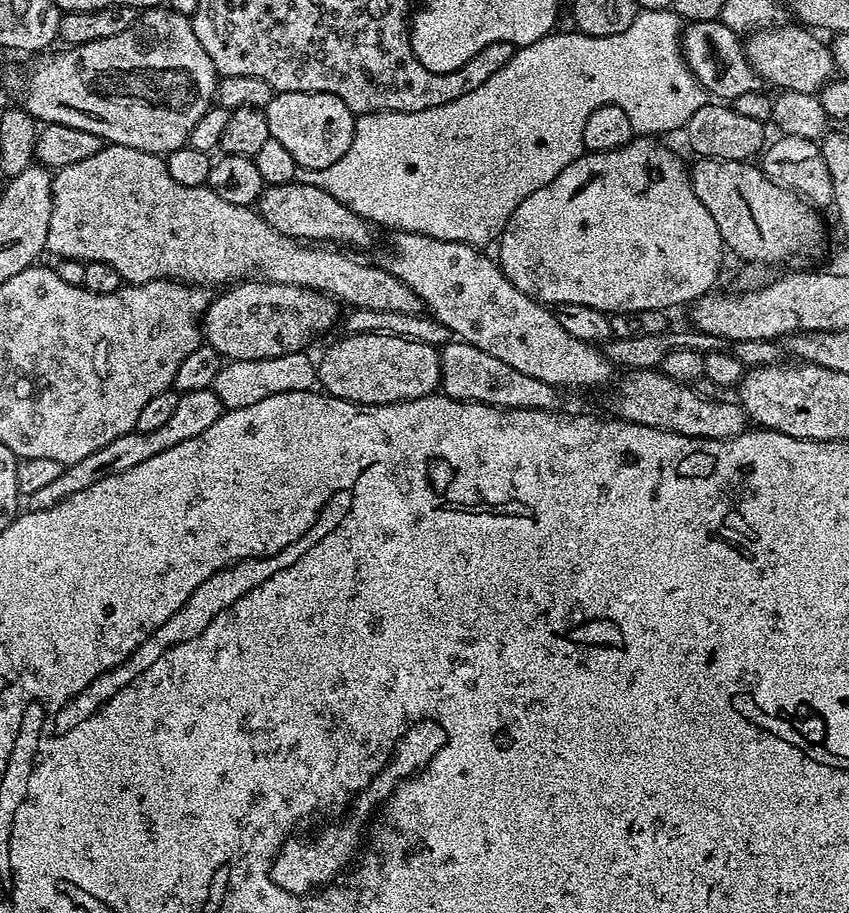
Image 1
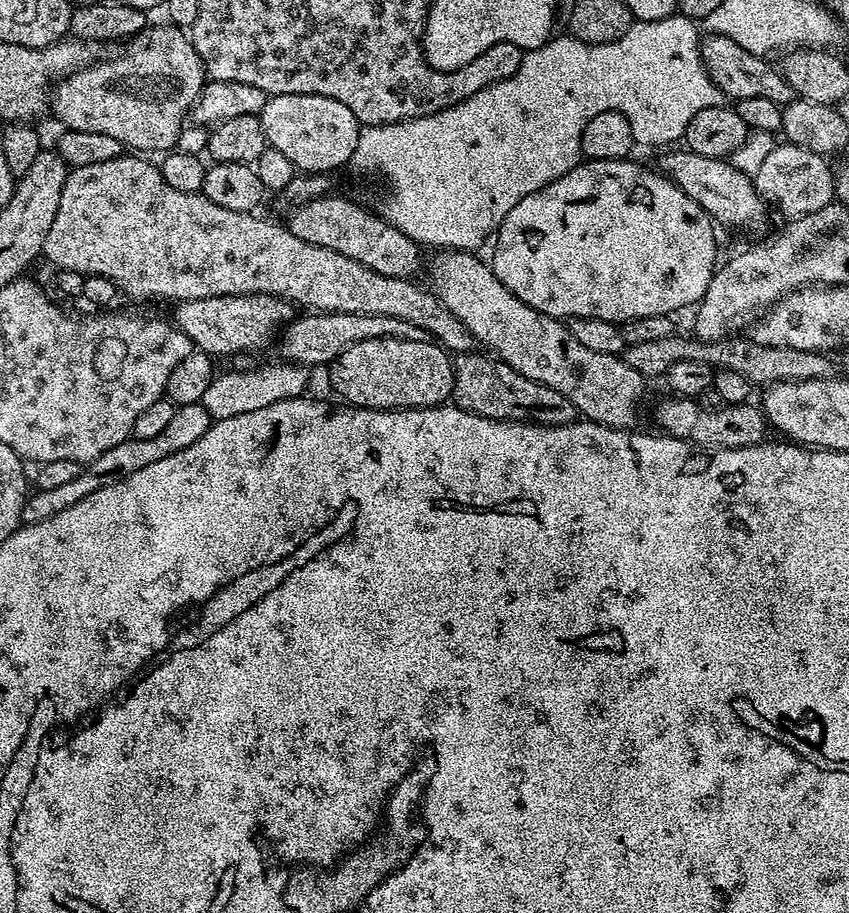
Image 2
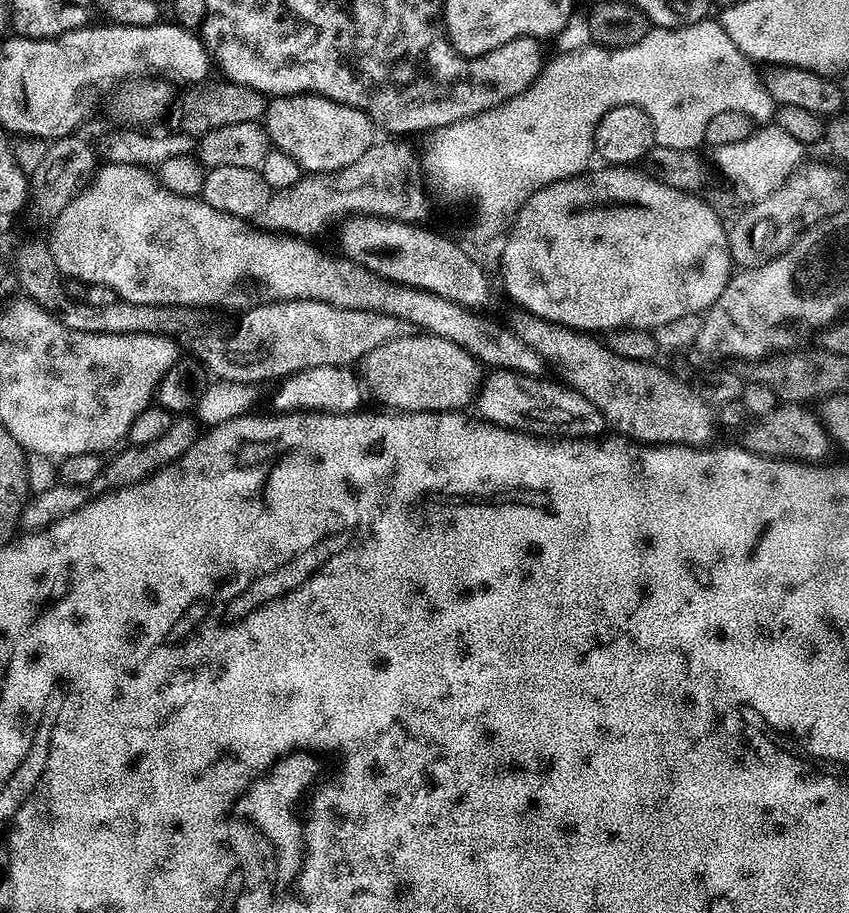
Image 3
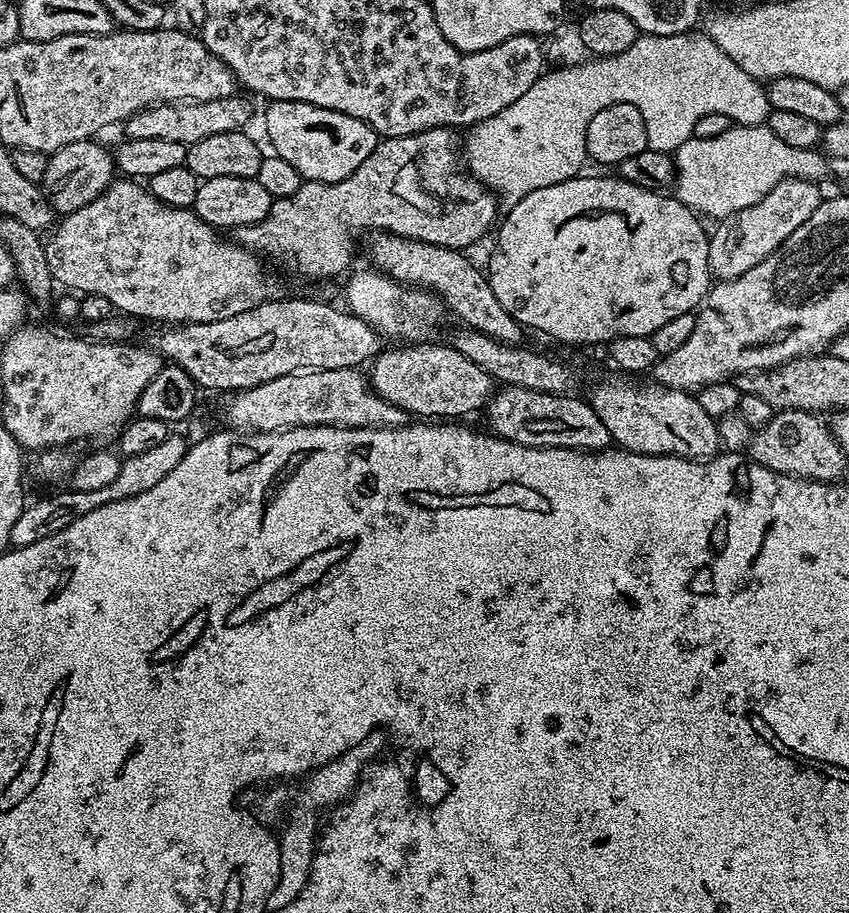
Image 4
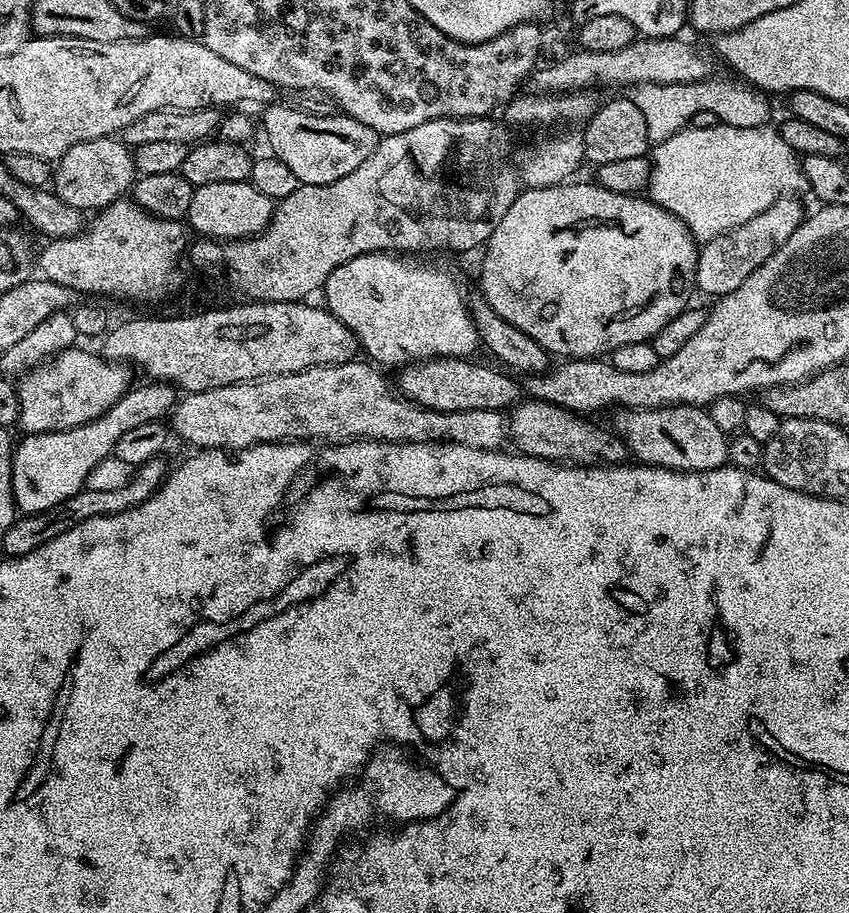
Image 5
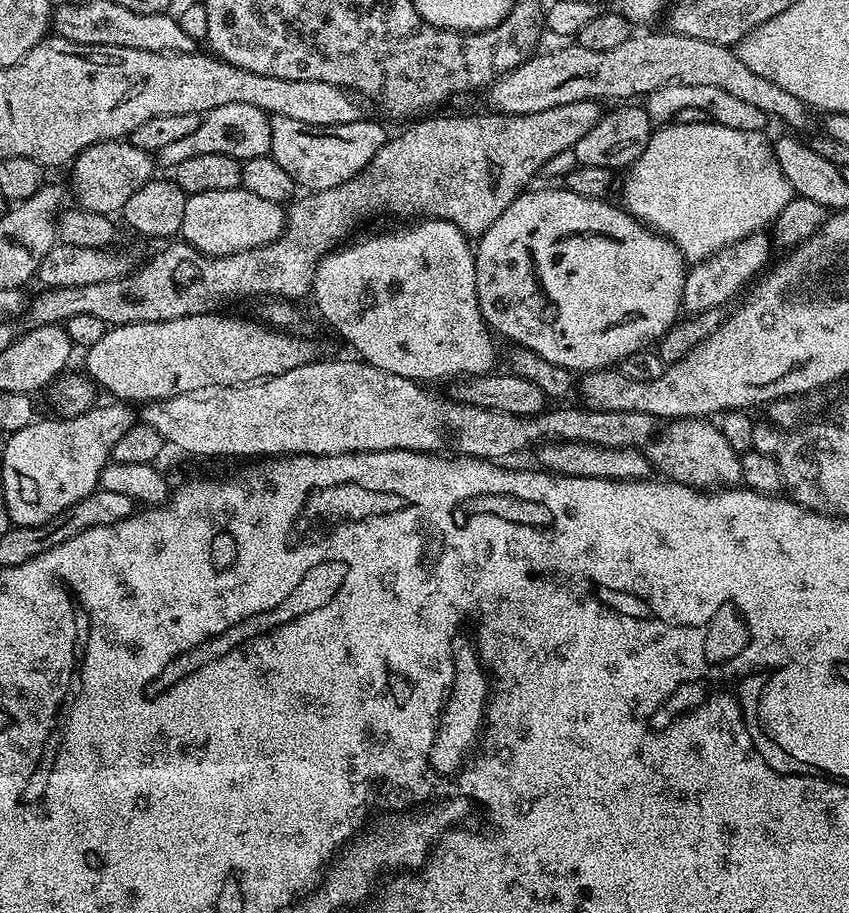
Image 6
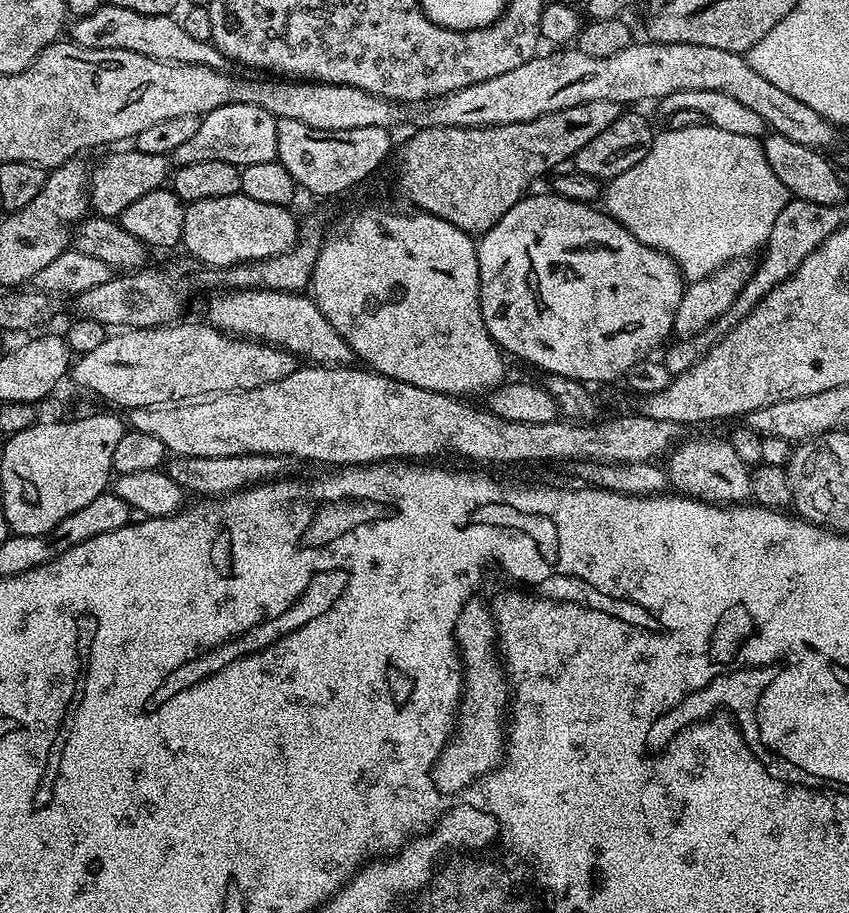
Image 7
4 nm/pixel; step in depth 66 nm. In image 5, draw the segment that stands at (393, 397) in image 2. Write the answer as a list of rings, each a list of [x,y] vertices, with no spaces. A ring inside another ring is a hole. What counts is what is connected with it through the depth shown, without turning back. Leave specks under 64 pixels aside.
[[[453,358],[420,360],[416,364],[406,364],[398,372],[399,391],[422,407],[433,408],[439,412],[511,409],[521,399],[521,385],[515,384],[511,380],[513,377],[505,374],[499,367],[487,368],[486,365],[475,364],[474,361],[472,358]]]

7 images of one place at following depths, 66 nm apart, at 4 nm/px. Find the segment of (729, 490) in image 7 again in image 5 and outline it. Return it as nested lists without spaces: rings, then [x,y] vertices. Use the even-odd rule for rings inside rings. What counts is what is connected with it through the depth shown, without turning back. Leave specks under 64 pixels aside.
[[[669,404],[662,408],[626,408],[615,413],[614,431],[639,463],[679,472],[705,472],[725,467],[729,437],[714,424],[703,407],[695,404]]]

